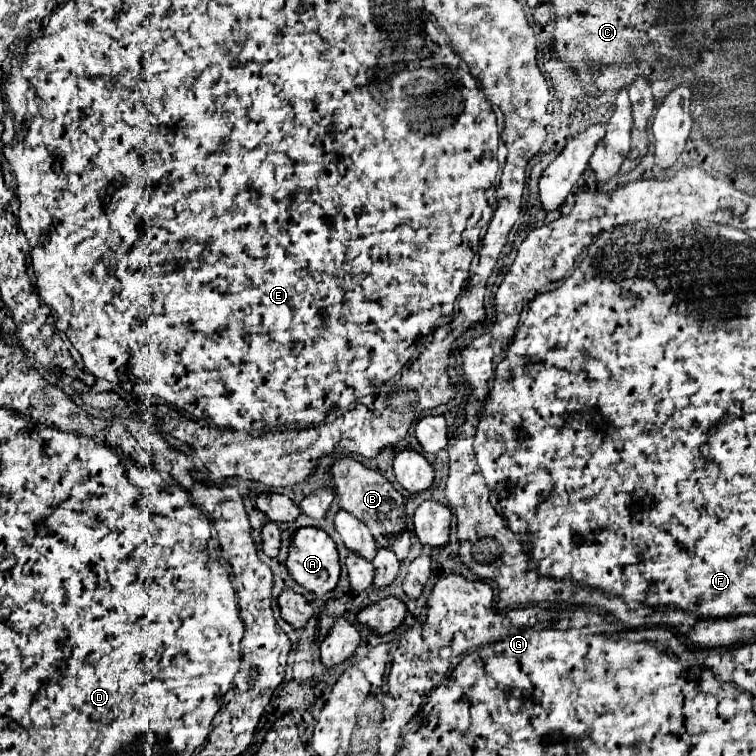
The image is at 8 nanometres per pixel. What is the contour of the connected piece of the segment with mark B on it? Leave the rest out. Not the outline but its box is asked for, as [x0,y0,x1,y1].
[331,457,411,559]

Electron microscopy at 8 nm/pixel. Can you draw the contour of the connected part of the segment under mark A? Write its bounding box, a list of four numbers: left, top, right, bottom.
[287,527,339,595]

